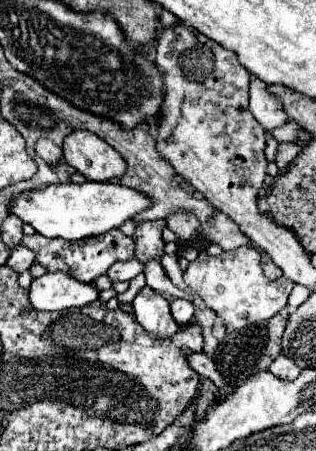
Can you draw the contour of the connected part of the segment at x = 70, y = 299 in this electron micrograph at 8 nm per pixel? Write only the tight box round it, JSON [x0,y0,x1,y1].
[30,273,100,311]

